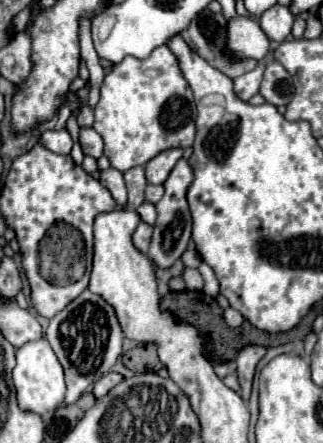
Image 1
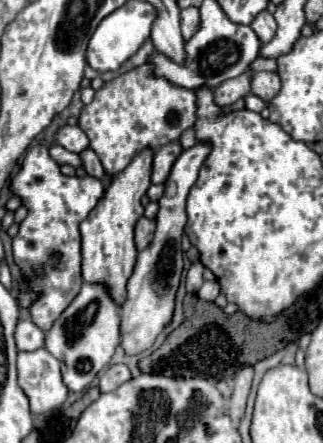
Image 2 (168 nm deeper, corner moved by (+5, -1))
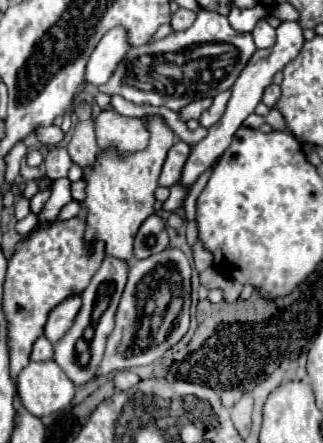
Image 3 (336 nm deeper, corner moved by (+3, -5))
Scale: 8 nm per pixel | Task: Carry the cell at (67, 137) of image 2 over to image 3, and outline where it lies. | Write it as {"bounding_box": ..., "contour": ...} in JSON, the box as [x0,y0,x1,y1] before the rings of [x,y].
{"bounding_box":[36,126,64,146],"contour":[[[46,126],[46,128],[38,128],[36,130],[38,140],[46,146],[58,146],[60,142],[64,142],[64,132],[58,126]]]}

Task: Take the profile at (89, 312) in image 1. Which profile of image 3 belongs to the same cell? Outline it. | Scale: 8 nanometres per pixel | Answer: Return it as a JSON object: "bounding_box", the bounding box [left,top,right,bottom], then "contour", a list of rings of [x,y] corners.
{"bounding_box":[54,258,128,386],"contour":[[[104,258],[102,266],[98,268],[98,272],[92,276],[90,284],[82,292],[82,308],[76,314],[74,324],[64,334],[64,338],[60,338],[54,344],[54,362],[66,372],[66,376],[76,386],[84,386],[86,382],[90,382],[100,368],[106,350],[106,340],[114,330],[114,318],[116,318],[120,296],[126,286],[126,276],[128,276],[126,262],[116,258]]]}

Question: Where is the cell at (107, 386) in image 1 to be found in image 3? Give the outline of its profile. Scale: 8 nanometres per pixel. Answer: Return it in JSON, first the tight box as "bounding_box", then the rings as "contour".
{"bounding_box":[112,370,140,390],"contour":[[[120,370],[120,372],[114,374],[112,382],[114,382],[114,388],[116,388],[116,390],[128,390],[128,388],[132,388],[134,384],[138,384],[140,378],[138,378],[134,372],[130,372],[130,370]]]}

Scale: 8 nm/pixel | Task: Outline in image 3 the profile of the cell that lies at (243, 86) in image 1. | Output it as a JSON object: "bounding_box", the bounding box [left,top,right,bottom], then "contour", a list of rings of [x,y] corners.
{"bounding_box":[200,90,232,128],"contour":[[[226,90],[226,92],[220,92],[216,98],[214,98],[214,102],[212,102],[212,106],[202,114],[202,118],[200,118],[200,124],[202,126],[206,126],[206,128],[210,128],[212,124],[216,124],[218,120],[220,120],[220,116],[224,114],[224,110],[226,110],[226,104],[228,104],[228,100],[230,100],[230,96],[232,96],[232,90]]]}

